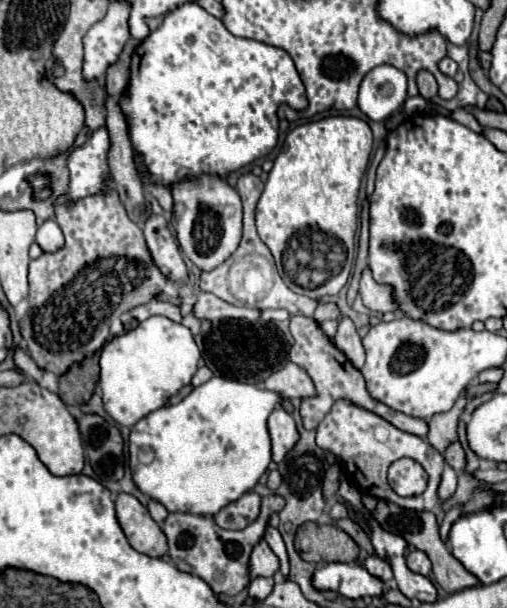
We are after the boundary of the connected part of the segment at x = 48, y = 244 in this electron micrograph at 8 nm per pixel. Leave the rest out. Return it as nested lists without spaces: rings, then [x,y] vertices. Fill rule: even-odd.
[[[54,218],[46,220],[38,232],[36,232],[36,242],[44,252],[56,252],[62,248],[64,244],[64,236],[62,236],[62,228],[58,226],[58,222]]]

